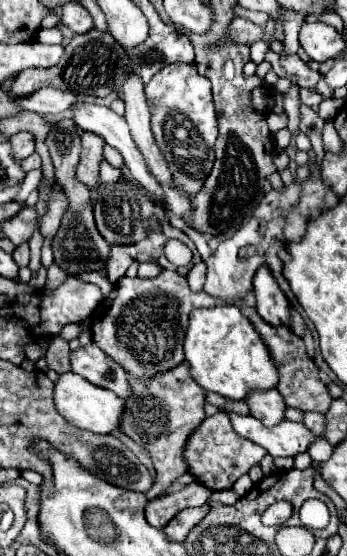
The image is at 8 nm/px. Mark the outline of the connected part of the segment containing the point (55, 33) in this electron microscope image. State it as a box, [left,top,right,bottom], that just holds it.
[36,28,62,44]

